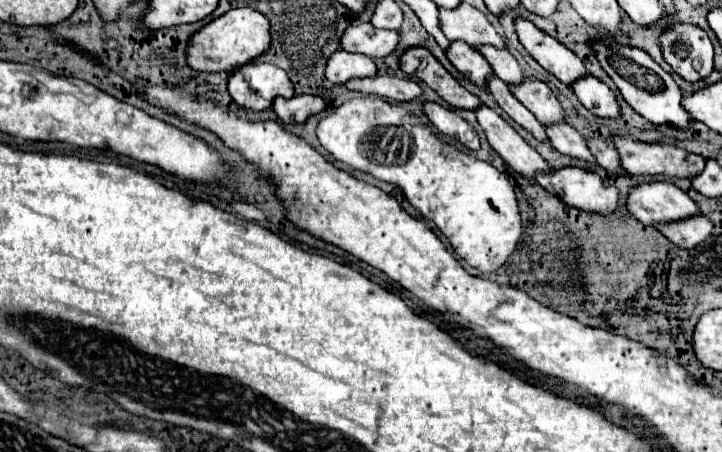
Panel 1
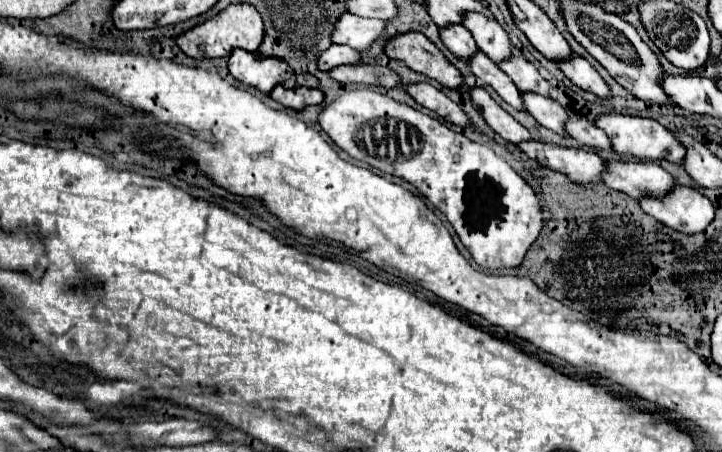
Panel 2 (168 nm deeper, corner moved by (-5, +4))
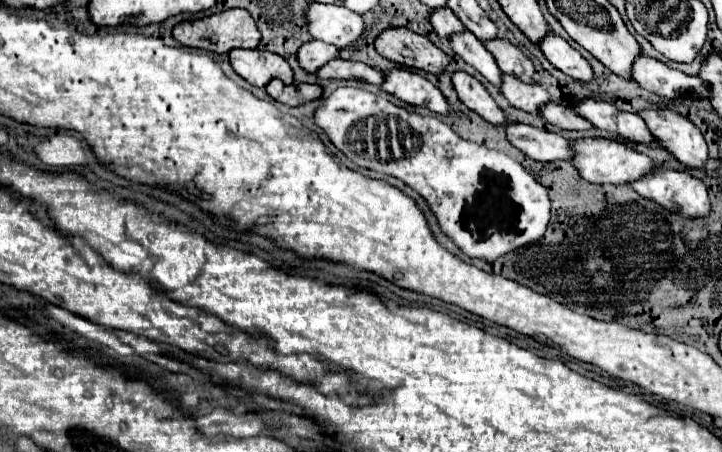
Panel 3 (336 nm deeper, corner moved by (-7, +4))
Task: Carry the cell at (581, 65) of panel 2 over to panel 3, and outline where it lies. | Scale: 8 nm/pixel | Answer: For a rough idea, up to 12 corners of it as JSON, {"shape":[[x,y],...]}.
{"shape":[[549,33],[537,45],[565,75],[591,81],[593,69],[563,37]]}

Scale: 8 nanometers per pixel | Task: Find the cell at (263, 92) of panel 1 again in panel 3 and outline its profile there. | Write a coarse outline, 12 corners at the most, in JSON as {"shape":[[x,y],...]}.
{"shape":[[231,49],[231,67],[255,87],[293,83],[289,63],[269,51]]}

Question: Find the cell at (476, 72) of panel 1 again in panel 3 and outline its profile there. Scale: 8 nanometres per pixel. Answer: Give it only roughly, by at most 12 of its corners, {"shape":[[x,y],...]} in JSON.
{"shape":[[449,7],[433,9],[429,21],[439,37],[461,33],[463,23]]}

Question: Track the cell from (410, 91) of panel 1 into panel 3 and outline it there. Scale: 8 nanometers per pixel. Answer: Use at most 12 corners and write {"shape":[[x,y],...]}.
{"shape":[[333,59],[317,73],[319,79],[359,79],[383,83],[383,73],[359,63]]}

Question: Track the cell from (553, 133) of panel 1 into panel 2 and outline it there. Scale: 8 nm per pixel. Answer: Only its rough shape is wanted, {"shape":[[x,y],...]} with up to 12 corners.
{"shape":[[535,93],[523,101],[543,127],[561,137],[567,111],[557,101]]}

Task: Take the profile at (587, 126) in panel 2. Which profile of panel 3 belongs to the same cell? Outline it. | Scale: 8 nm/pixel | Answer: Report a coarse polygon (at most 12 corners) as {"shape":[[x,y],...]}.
{"shape":[[555,101],[539,109],[547,123],[561,129],[593,131],[583,117]]}

